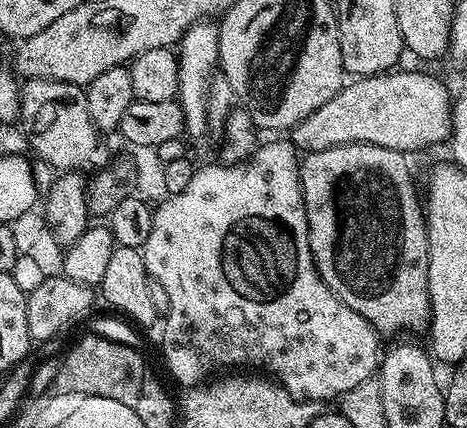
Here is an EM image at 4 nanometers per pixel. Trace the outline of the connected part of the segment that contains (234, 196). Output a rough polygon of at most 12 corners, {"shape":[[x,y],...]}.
{"shape":[[299,151],[195,169],[140,247],[162,358],[325,404],[380,335],[324,284]]}

